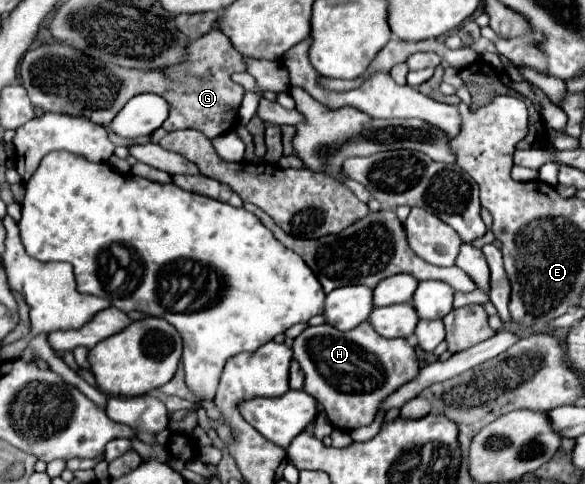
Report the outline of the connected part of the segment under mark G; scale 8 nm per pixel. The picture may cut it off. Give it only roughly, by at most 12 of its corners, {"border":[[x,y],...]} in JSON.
{"border":[[215,28],[187,62],[139,72],[59,42],[19,66],[29,100],[107,126],[131,96],[171,106],[167,132],[239,122],[243,56]]}

